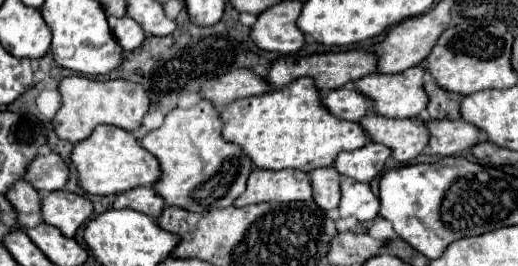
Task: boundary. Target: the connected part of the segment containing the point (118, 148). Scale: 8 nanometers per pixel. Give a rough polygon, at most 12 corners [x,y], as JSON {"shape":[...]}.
{"shape":[[117,126],[71,150],[87,194],[151,186],[159,162]]}

